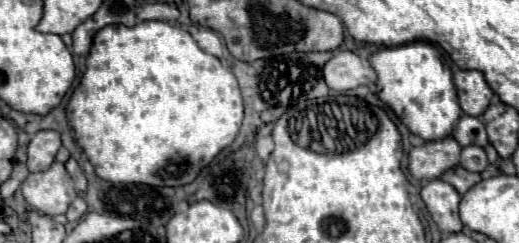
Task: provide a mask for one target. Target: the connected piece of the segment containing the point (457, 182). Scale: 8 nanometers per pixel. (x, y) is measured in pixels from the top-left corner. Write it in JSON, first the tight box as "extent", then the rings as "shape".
{"extent":[441,166,481,194],"shape":[[[455,166],[451,172],[445,172],[441,176],[445,182],[449,182],[459,194],[465,194],[473,184],[477,184],[481,178],[475,172],[467,172],[463,166]]]}

